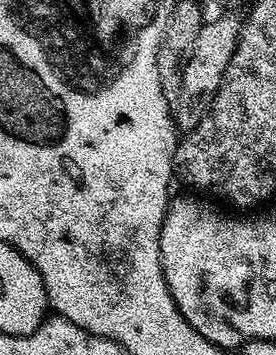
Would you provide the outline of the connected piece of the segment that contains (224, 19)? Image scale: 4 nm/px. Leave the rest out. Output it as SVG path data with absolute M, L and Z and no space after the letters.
M217 16L213 21L202 23L199 39L195 41L195 50L183 70L183 86L179 86L179 98L172 113L173 122L178 133L184 134L195 130L199 122L209 112L209 103L215 98L219 86L223 82L223 74L227 70L227 62L231 62L231 54L237 49L237 39L241 36L240 19L233 16Z

